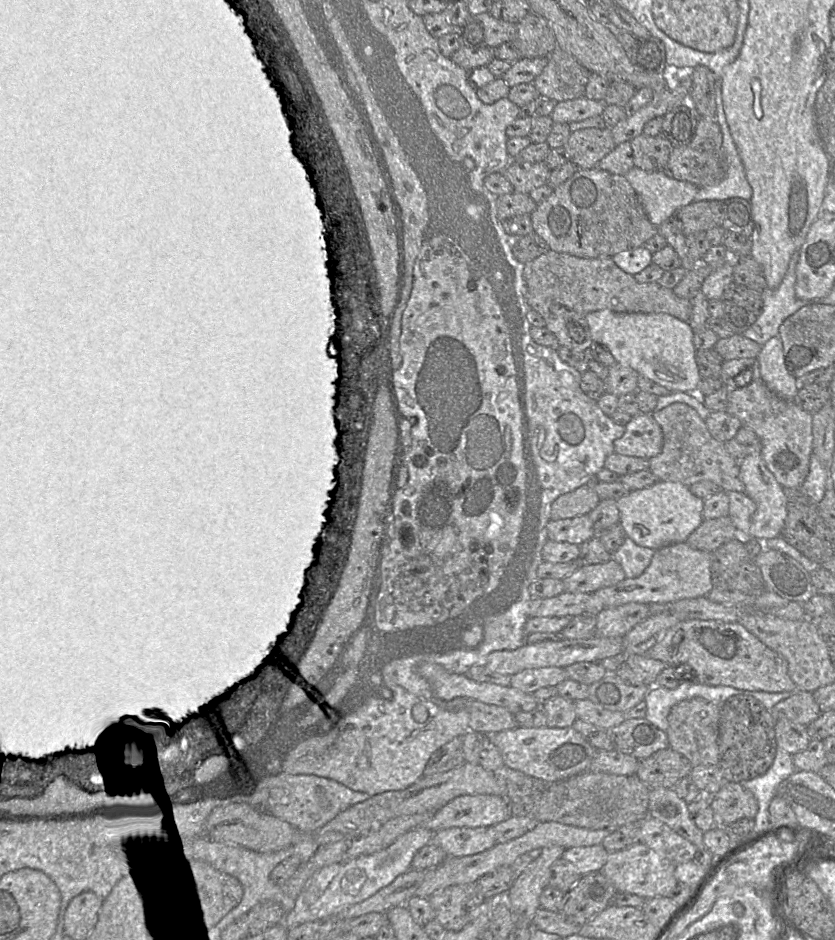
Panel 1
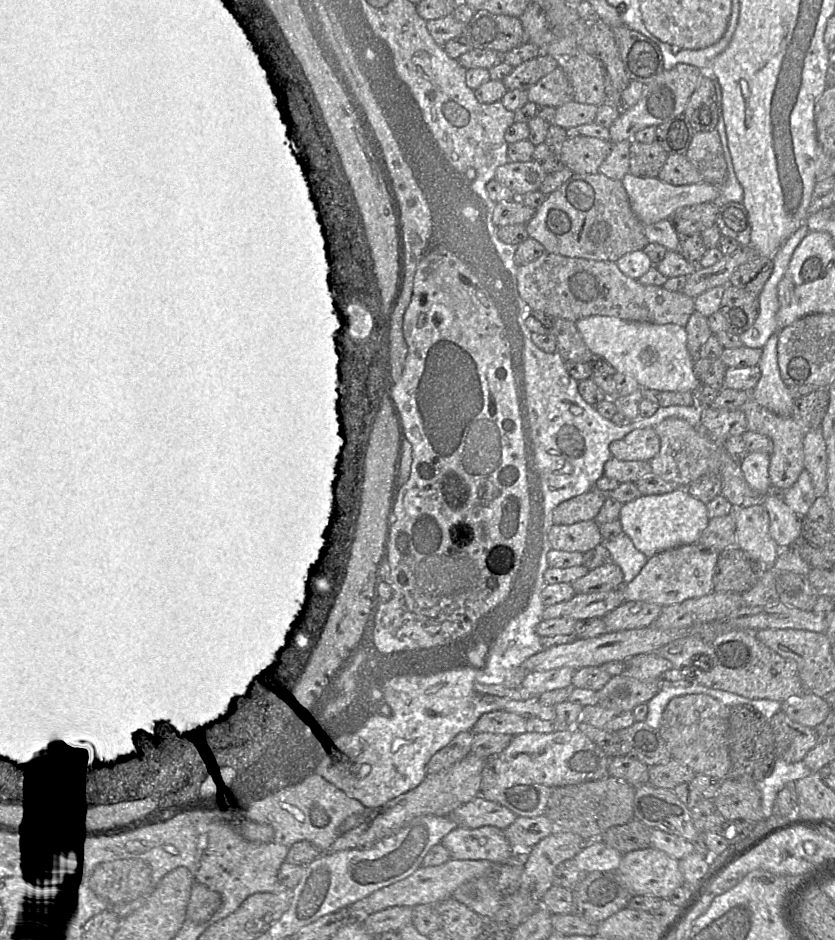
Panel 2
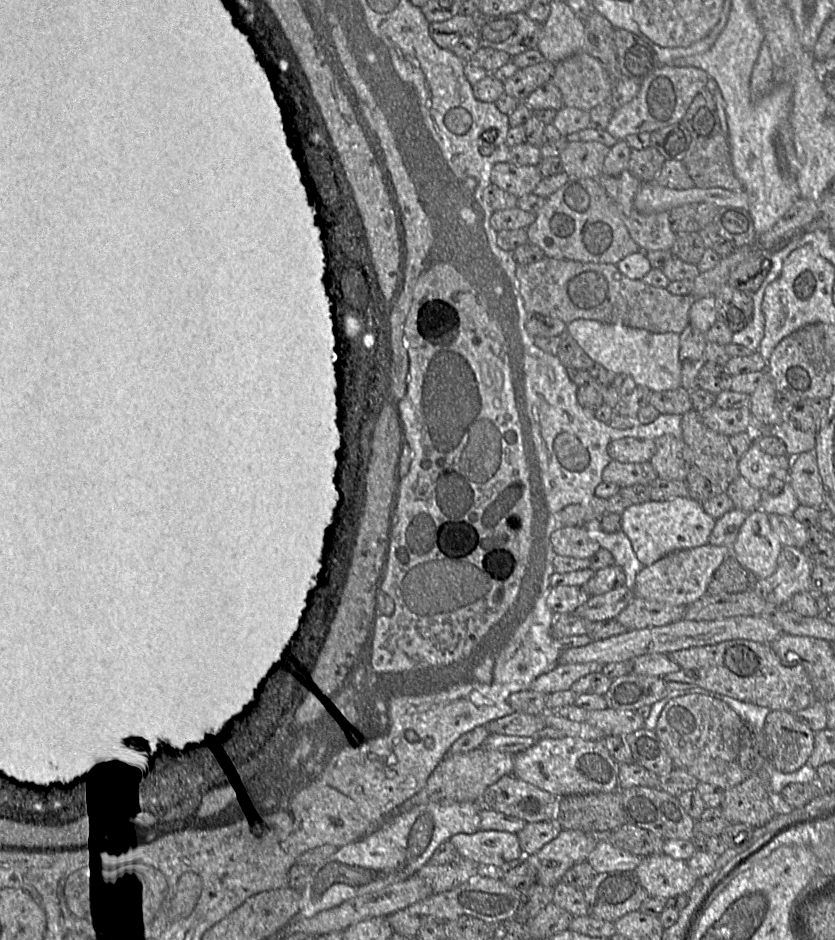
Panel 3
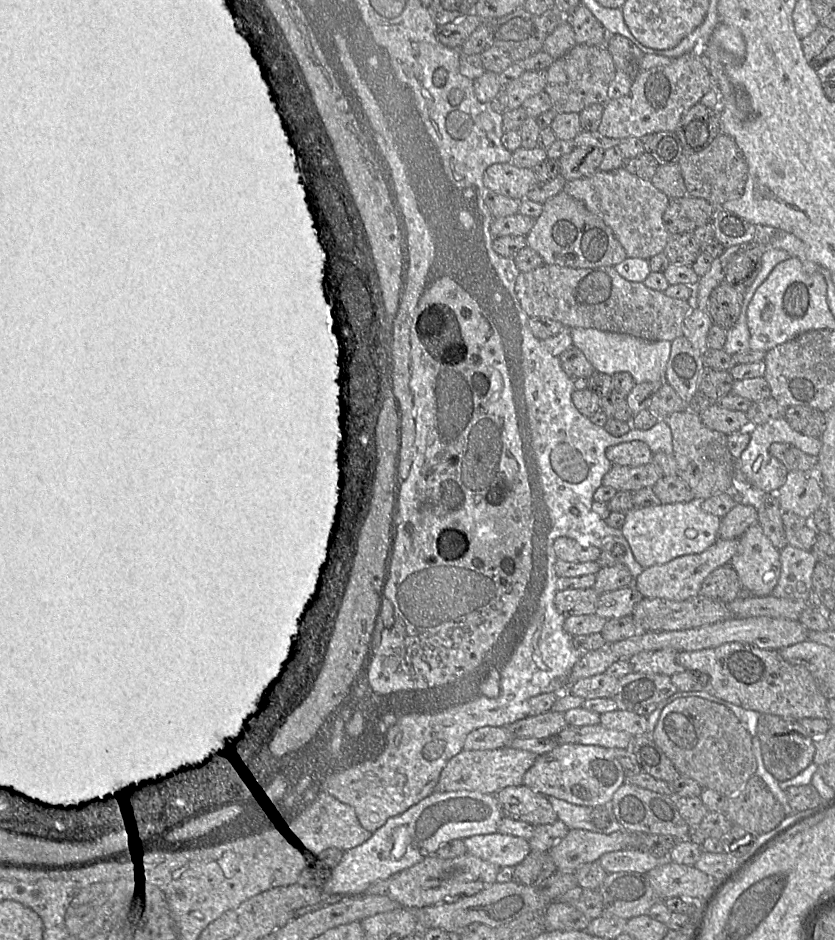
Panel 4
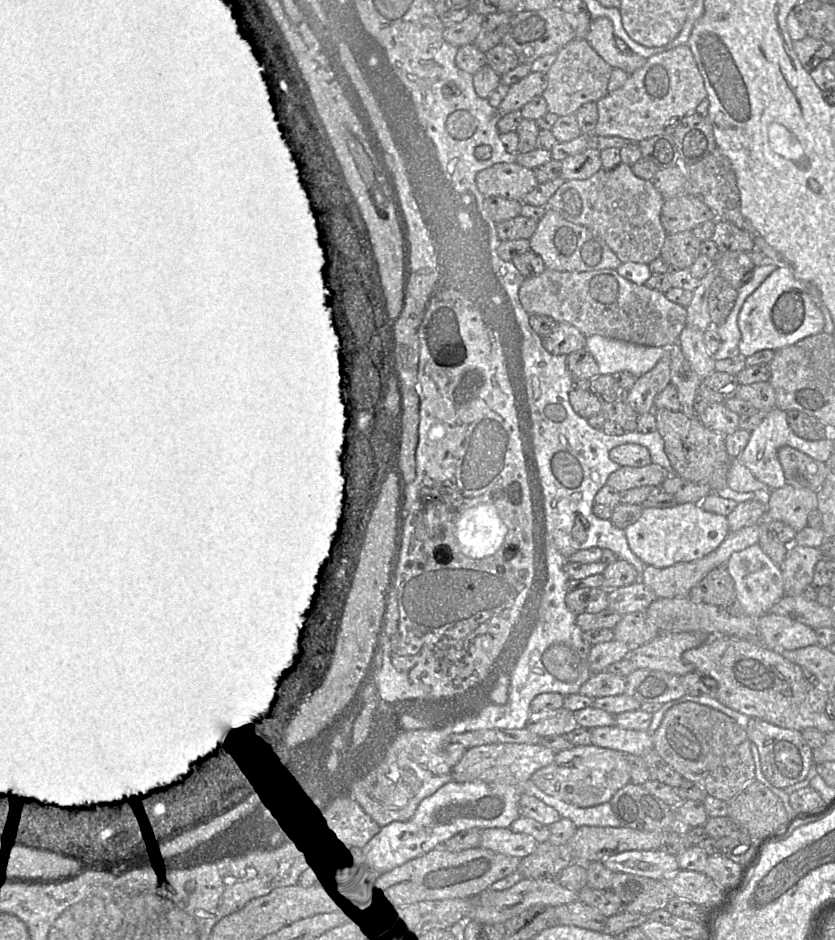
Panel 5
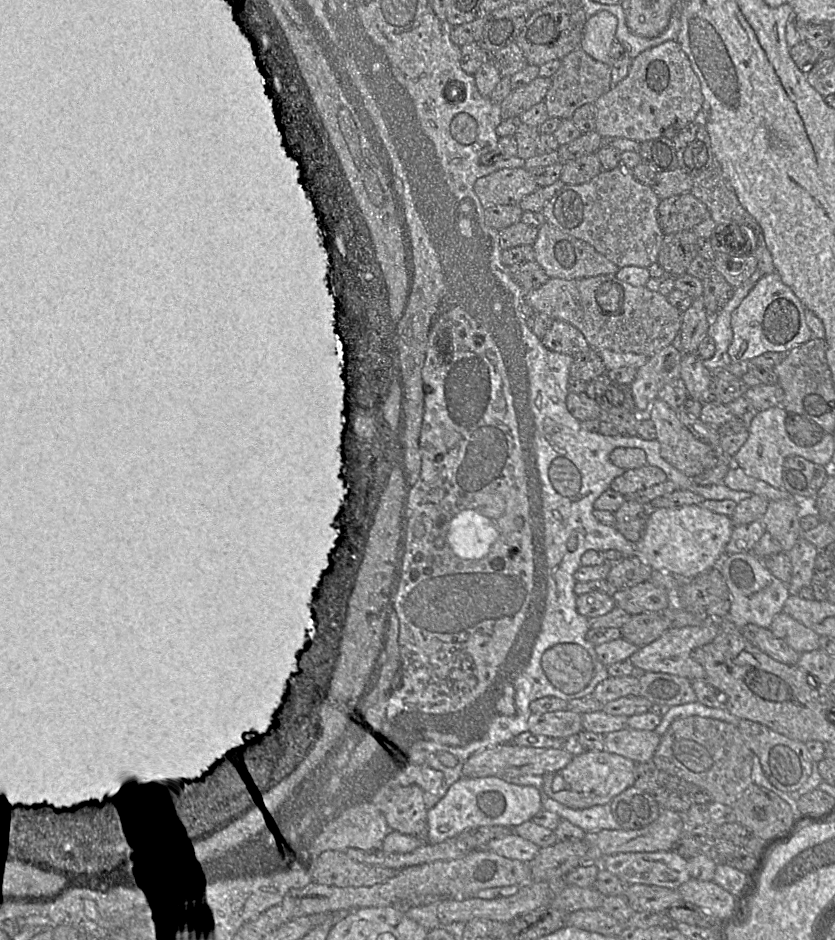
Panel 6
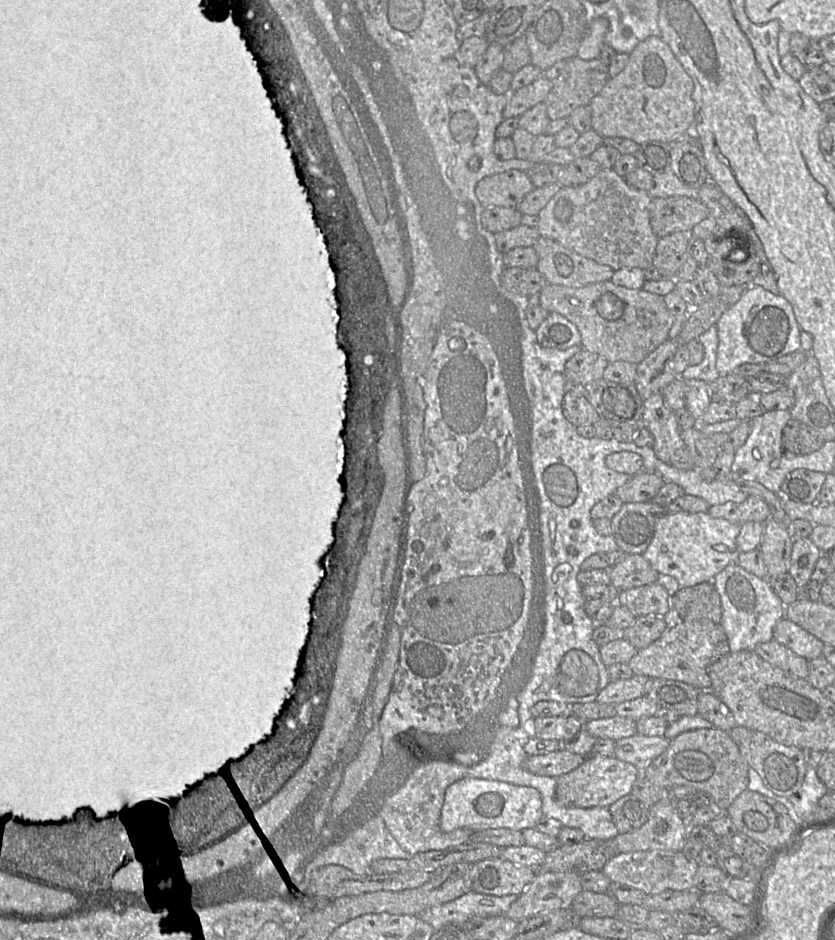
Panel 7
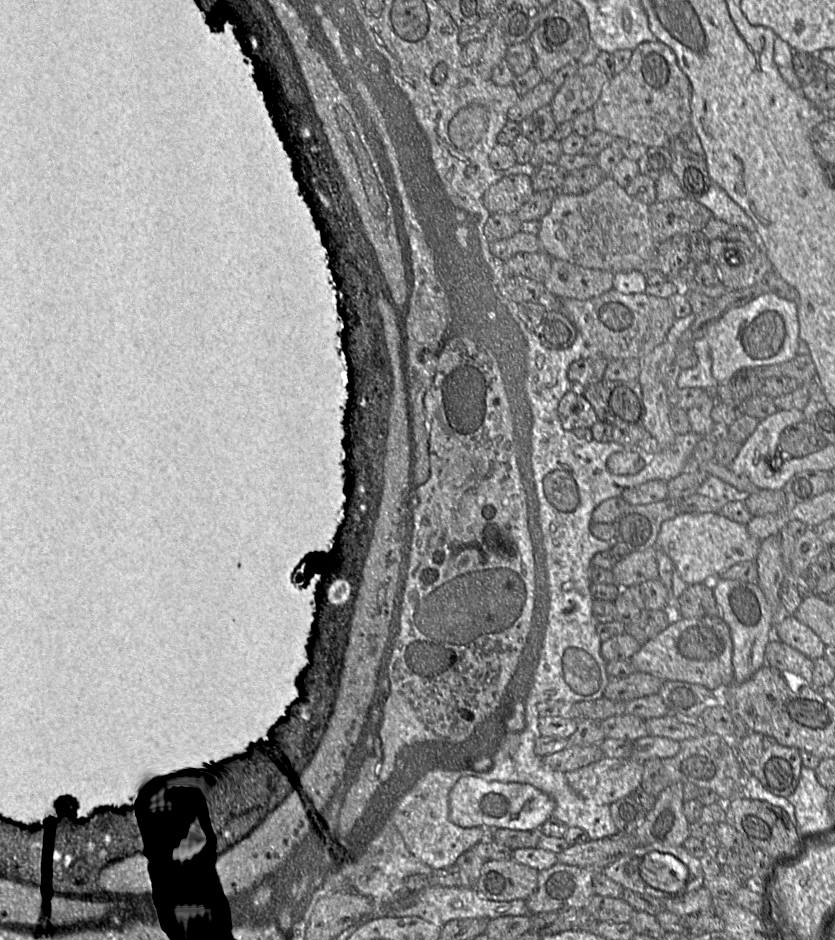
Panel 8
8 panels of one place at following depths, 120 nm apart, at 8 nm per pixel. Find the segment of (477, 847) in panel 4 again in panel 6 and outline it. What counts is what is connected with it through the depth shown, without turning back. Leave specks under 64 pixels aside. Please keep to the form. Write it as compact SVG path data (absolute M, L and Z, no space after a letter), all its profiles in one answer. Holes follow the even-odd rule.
M512 830L502 837L490 840L485 848L500 856L524 863L530 862L540 850L536 844L520 837Z

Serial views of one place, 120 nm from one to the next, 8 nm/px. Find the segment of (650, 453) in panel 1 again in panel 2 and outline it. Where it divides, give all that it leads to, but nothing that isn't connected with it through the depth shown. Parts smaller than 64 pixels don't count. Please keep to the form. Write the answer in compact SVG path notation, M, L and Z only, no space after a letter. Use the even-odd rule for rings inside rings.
M655 428L635 429L622 439L609 444L612 457L621 461L650 461L660 450Z

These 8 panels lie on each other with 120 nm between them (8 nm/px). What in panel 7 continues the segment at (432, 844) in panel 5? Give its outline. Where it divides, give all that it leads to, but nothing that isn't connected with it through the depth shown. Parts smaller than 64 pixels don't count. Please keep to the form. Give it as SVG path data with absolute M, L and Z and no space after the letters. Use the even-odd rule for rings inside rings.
M466 777L446 789L440 815L440 828L444 832L457 829L480 831L495 828L522 831L536 827L542 817L542 798L535 788L499 780Z

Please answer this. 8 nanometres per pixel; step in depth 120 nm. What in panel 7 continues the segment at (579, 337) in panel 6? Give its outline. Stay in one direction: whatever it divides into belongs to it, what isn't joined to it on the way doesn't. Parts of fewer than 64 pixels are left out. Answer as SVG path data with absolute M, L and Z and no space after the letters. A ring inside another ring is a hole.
M548 313L535 334L537 342L550 349L566 350L581 343L577 327L558 313Z

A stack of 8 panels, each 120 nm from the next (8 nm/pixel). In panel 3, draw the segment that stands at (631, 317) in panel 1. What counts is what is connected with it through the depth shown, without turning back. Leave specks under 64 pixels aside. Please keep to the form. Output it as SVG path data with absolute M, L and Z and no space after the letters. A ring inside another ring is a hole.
M585 319L574 320L567 324L566 332L591 360L616 375L631 376L637 386L647 387L652 392L681 387L680 334L651 333L621 324L604 324Z

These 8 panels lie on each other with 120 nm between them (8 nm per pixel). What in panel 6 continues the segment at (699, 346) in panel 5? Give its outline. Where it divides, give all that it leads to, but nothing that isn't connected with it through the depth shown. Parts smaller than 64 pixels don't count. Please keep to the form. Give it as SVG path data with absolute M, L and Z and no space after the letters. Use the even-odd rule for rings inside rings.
M682 354L680 378L688 391L689 398L705 402L708 400L708 390L715 372L709 371L703 365L697 354Z

